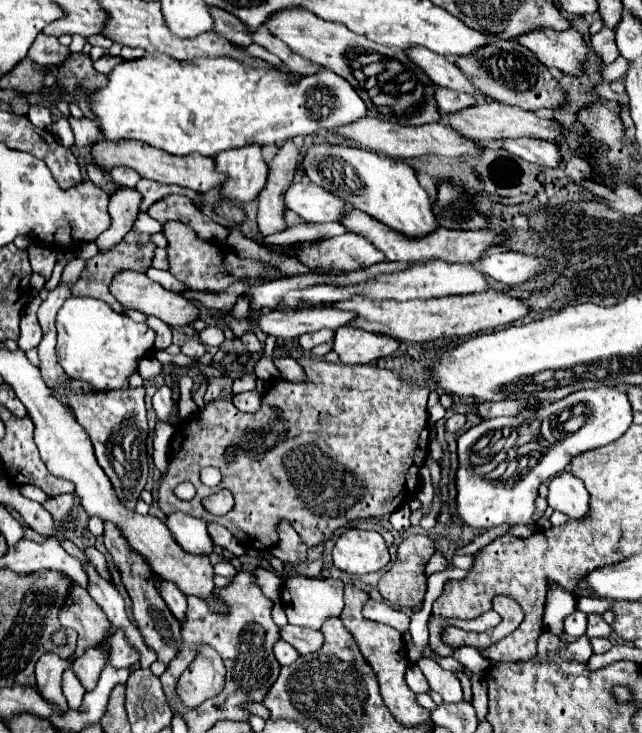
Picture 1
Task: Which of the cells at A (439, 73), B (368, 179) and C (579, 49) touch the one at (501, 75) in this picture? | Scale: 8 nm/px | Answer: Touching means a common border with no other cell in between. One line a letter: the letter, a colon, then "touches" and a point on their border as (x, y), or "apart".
A: touches (465, 75)
B: apart
C: touches (532, 52)

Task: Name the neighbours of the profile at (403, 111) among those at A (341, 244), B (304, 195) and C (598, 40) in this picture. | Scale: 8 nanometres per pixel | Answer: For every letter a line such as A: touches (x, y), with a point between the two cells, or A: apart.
A: apart
B: apart
C: apart

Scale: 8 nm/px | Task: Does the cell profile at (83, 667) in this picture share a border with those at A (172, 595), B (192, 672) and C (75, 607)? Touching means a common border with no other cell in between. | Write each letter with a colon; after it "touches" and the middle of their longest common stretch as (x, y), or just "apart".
A: apart
B: apart
C: touches (86, 649)

